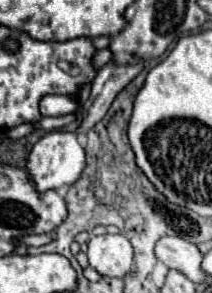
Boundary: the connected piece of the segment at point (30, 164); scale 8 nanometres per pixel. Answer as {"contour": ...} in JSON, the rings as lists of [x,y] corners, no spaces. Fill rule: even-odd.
{"contour":[[[48,132],[44,134],[30,150],[28,160],[26,160],[26,172],[28,178],[34,182],[36,192],[46,192],[46,190],[56,190],[64,184],[74,184],[82,170],[86,166],[86,156],[84,156],[84,148],[80,146],[78,138],[74,132]]]}

